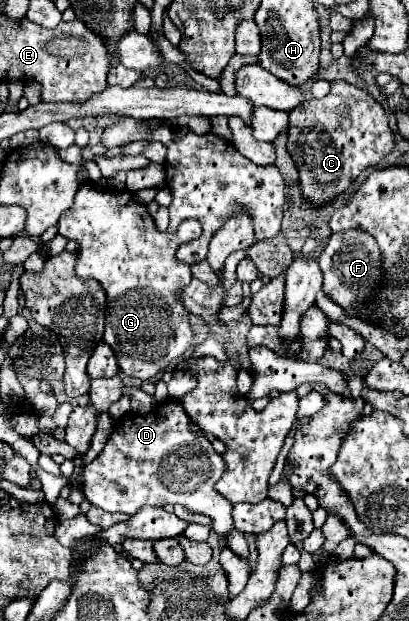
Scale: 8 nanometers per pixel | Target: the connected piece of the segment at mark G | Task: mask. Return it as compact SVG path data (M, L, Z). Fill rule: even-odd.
M93 183L79 187L75 203L57 221L57 233L79 245L75 273L79 279L95 279L107 295L107 321L103 341L115 351L119 369L141 381L153 379L165 369L173 369L177 361L185 359L189 347L193 347L193 329L189 325L189 311L177 299L177 291L191 283L189 265L177 263L175 251L180 244L198 238L202 233L201 224L193 218L184 220L176 233L159 231L153 217L133 193L125 189L99 189Z

